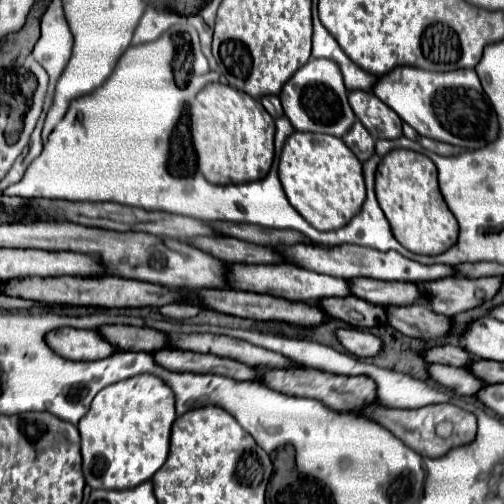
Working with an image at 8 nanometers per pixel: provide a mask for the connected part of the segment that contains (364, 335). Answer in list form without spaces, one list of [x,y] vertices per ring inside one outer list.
[[[338,328],[336,330],[336,338],[338,342],[354,356],[360,356],[360,358],[372,358],[380,352],[382,348],[382,342],[380,338],[376,338],[374,334],[370,332],[364,332],[364,330],[356,330],[356,328]]]

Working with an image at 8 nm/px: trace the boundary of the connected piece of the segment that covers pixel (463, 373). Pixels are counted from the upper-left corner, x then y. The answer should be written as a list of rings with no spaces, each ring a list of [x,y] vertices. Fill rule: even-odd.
[[[426,364],[426,370],[432,380],[436,380],[440,386],[444,386],[460,396],[474,396],[478,392],[478,388],[484,386],[484,382],[480,382],[466,368],[444,366],[444,364]]]

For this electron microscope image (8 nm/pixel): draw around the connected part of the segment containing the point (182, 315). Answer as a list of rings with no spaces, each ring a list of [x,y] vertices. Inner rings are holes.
[[[166,304],[160,308],[160,312],[174,320],[188,320],[188,318],[196,316],[200,310],[194,306],[188,306],[188,304]]]

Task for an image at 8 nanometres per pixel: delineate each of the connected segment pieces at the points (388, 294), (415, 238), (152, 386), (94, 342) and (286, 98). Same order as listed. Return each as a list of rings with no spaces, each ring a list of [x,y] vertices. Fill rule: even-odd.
[[[350,278],[348,288],[350,288],[350,294],[354,294],[356,298],[362,298],[370,304],[380,304],[380,306],[406,306],[422,298],[422,292],[416,288],[416,284],[406,284],[406,282]]]
[[[404,148],[390,150],[376,168],[374,192],[394,238],[406,250],[414,254],[440,254],[456,242],[456,218],[438,190],[436,166],[428,156]]]
[[[138,374],[134,378],[120,380],[102,388],[92,404],[90,410],[80,418],[78,430],[82,436],[82,472],[86,484],[92,488],[106,488],[106,490],[126,490],[150,480],[154,472],[166,462],[168,458],[168,442],[170,442],[170,426],[176,420],[174,410],[174,392],[154,374]]]
[[[58,328],[46,334],[46,344],[68,360],[100,360],[114,352],[114,346],[102,340],[96,330]]]
[[[310,58],[282,88],[280,102],[284,106],[284,114],[292,122],[292,126],[300,132],[322,132],[332,136],[344,136],[354,124],[356,116],[346,98],[348,90],[342,80],[342,72],[332,60],[316,60]]]

